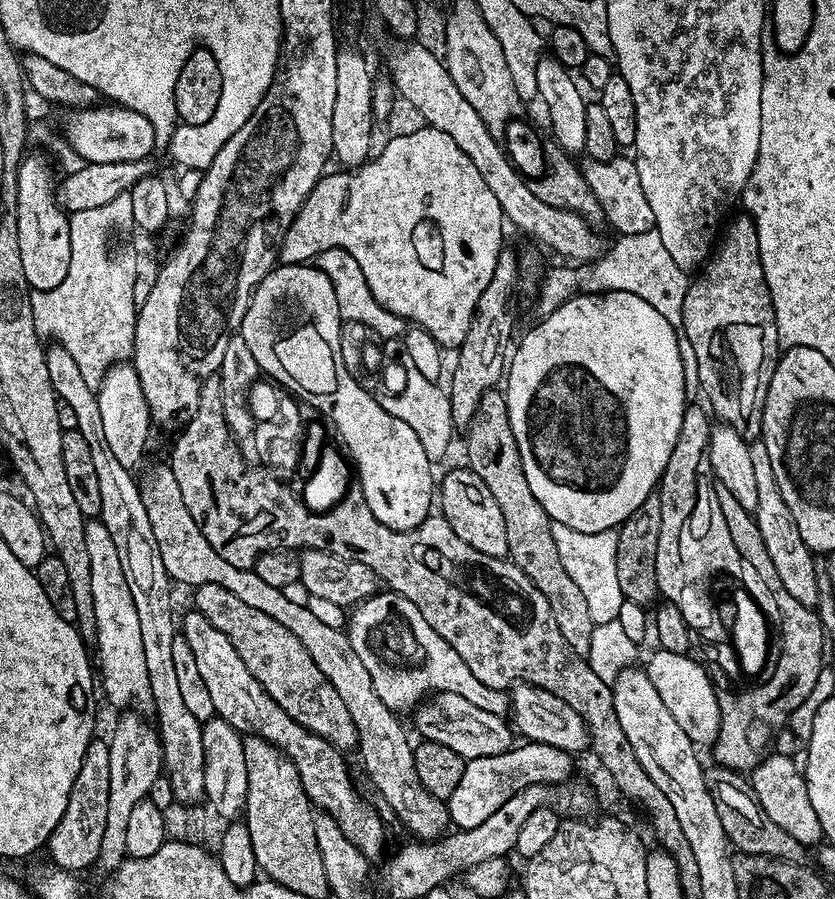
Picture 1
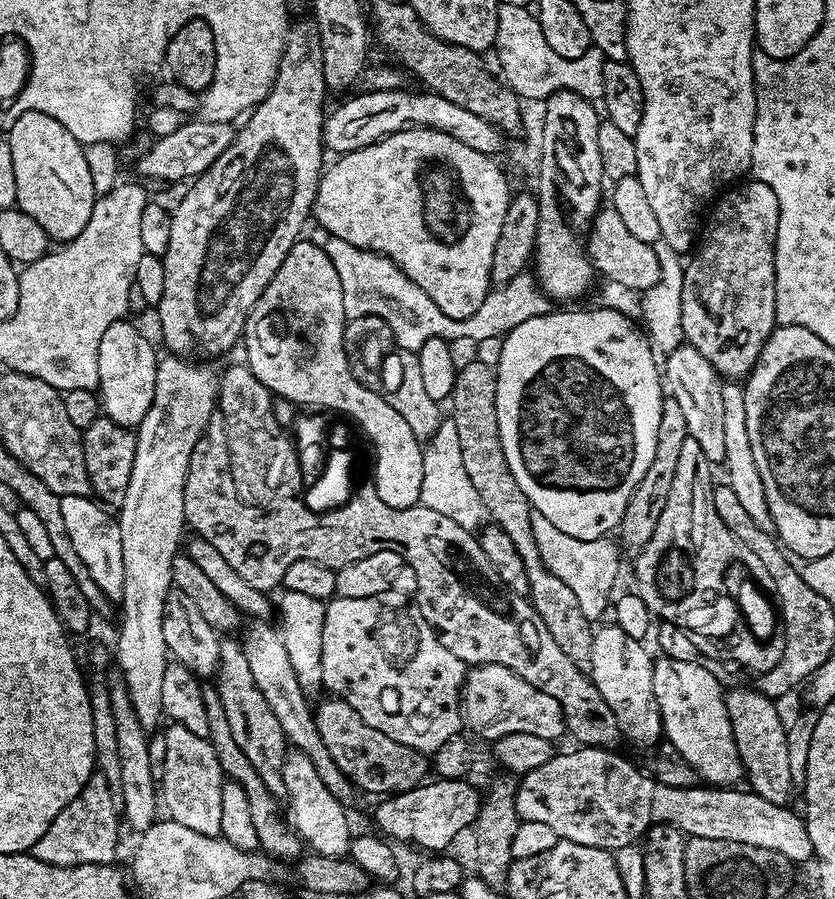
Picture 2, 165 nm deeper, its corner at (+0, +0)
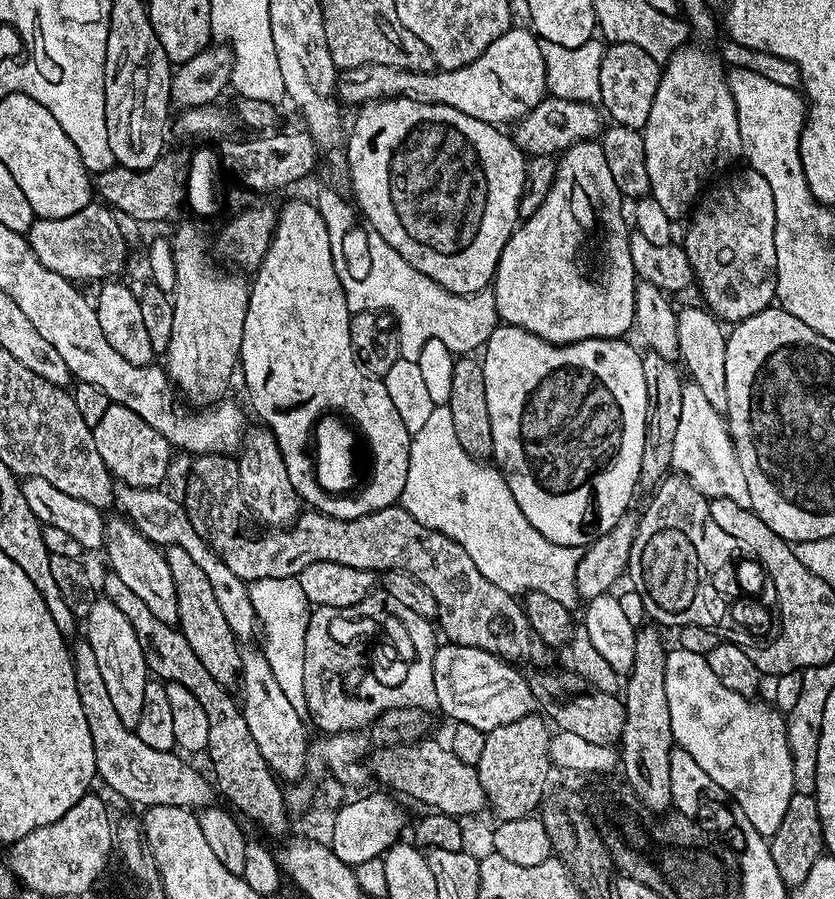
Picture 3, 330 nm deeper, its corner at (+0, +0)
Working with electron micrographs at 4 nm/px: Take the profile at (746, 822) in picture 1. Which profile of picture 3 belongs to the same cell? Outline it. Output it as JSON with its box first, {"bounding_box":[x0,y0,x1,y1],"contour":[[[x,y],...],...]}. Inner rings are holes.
{"bounding_box":[526,670,625,746],"contour":[[[570,670],[529,671],[526,679],[537,707],[554,726],[556,724],[559,731],[575,734],[598,745],[614,746],[619,743],[621,730],[625,728],[625,708],[615,693],[598,690]]]}

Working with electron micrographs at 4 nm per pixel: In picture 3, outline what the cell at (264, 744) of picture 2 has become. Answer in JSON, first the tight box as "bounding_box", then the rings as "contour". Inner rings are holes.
{"bounding_box":[163,544,242,686],"contour":[[[169,544],[163,549],[163,553],[170,566],[170,574],[174,574],[174,590],[178,594],[180,633],[186,638],[186,642],[190,642],[190,650],[194,650],[195,656],[202,661],[202,666],[206,666],[207,672],[214,677],[214,682],[225,686],[235,685],[240,678],[242,648],[235,634],[230,630],[230,622],[226,622],[222,609],[218,607],[214,590],[210,590],[210,582],[205,572],[180,546]]]}

